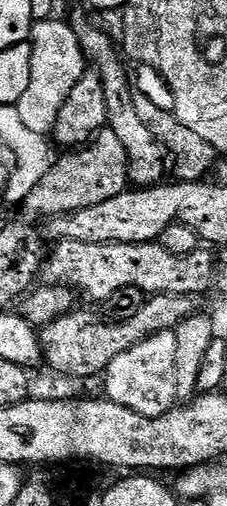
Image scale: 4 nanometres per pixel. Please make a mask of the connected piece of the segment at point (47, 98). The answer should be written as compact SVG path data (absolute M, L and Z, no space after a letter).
M48 20L30 27L32 75L29 88L18 102L21 121L32 132L44 136L50 135L54 131L57 124L57 112L61 112L61 104L65 104L69 92L73 92L73 87L77 85L79 75L85 70L83 49L79 47L77 36L71 30L70 25L63 23L62 26L61 23L55 21Z

